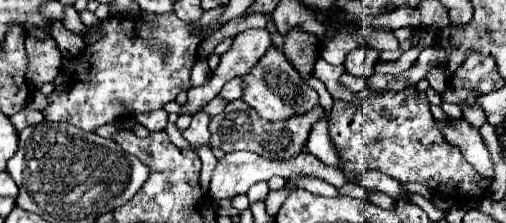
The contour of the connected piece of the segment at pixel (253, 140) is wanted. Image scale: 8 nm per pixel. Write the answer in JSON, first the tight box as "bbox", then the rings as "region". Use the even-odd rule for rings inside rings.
{"bbox":[210,100,324,160],"region":[[[232,100],[232,102],[228,102],[226,110],[220,112],[218,116],[214,116],[210,122],[210,132],[212,132],[210,146],[220,148],[226,154],[236,152],[236,150],[248,150],[248,152],[254,152],[254,154],[260,154],[260,156],[272,158],[272,160],[290,158],[290,156],[302,152],[302,146],[308,140],[312,124],[318,122],[322,116],[324,116],[322,106],[316,106],[312,112],[308,112],[304,116],[294,116],[286,122],[268,122],[268,120],[262,120],[252,106],[244,104],[244,100]]]}

